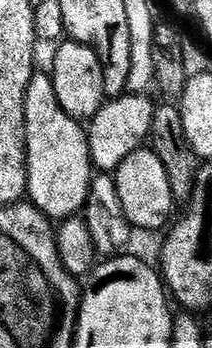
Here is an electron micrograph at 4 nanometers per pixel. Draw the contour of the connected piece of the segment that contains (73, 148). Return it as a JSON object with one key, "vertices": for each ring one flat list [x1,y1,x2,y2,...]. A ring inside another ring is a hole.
{"vertices":[[34,73,27,88,25,151,29,173,28,201,38,206,50,220,80,215,95,177,89,136,86,127,78,119,63,112,63,104,59,104,59,96,55,96,55,84,48,73]]}

